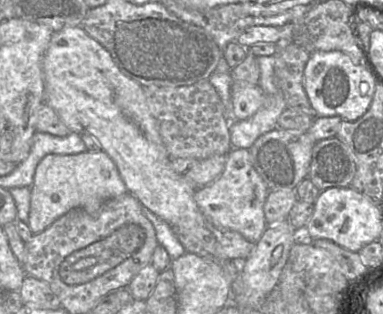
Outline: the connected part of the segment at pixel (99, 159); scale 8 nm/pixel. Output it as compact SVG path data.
M88 150L75 155L46 155L36 167L30 190L27 224L33 234L43 232L72 209L82 209L93 215L105 201L127 193L125 183L108 154L103 151Z

